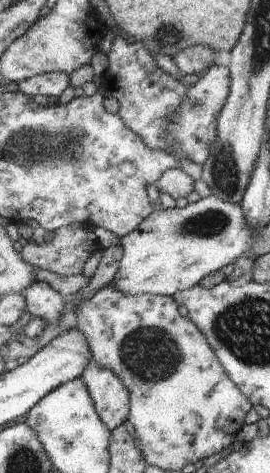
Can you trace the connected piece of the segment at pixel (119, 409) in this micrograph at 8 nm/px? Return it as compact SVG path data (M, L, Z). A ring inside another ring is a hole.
M92 357L80 378L89 390L101 421L110 432L127 421L130 410L129 394L112 371L102 368Z

